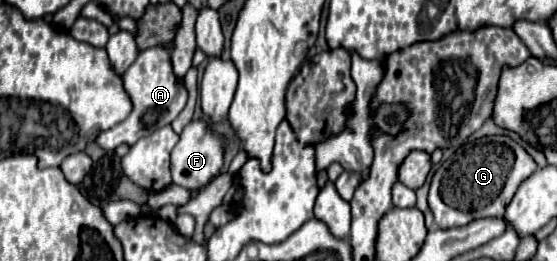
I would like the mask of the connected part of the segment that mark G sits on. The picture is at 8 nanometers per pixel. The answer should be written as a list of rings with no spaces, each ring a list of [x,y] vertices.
[[[487,136],[461,146],[433,174],[429,188],[429,208],[441,230],[461,228],[473,220],[505,214],[517,186],[535,172],[533,158],[509,136]]]

